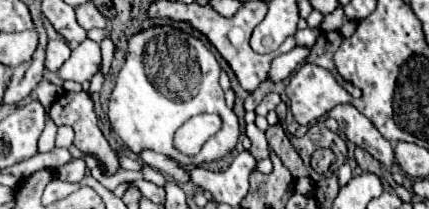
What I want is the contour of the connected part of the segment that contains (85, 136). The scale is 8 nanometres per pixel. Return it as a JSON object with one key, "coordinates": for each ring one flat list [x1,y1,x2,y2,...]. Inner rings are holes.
{"coordinates":[[87,91,81,93,63,93,51,105,51,119,57,125,69,125,75,131,75,147,81,151,91,151,101,157,109,175,119,169,119,161,115,151,109,147,103,137,97,115,93,111,93,101]]}

